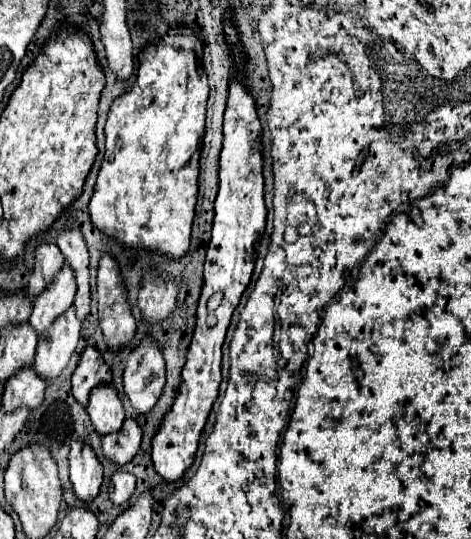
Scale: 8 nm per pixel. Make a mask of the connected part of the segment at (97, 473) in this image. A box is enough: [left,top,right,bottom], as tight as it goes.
[71,445,103,503]

